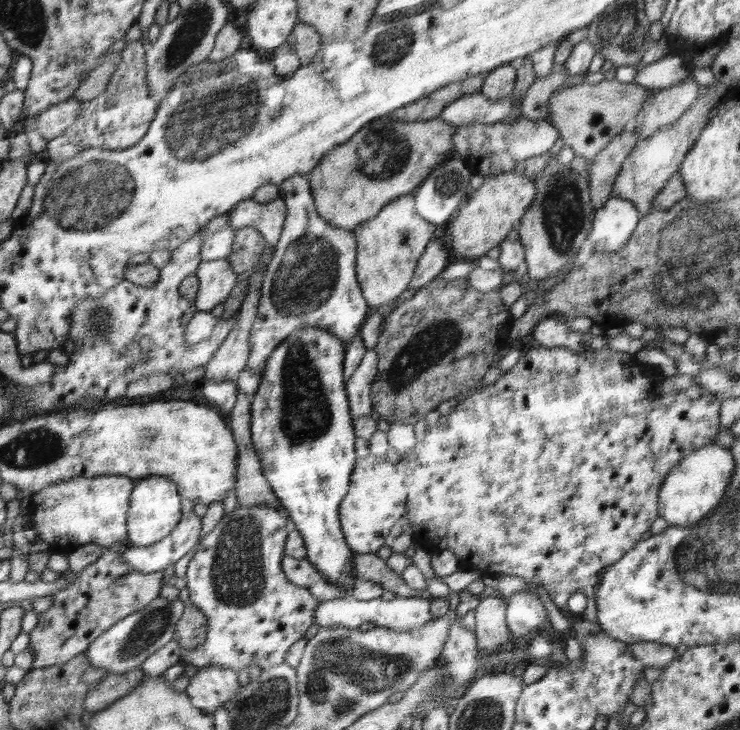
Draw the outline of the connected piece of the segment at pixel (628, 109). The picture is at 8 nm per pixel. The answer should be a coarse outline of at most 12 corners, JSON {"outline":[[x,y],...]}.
{"outline":[[616,78],[554,92],[546,120],[592,163],[655,92]]}

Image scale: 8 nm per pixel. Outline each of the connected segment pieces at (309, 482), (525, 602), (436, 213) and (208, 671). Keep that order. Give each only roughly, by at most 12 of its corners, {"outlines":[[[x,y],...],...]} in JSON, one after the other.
{"outlines":[[[344,344],[272,352],[254,450],[306,559],[350,591],[340,502],[358,460]],[[536,592],[508,597],[505,619],[522,638],[549,617]],[[460,158],[437,165],[413,192],[425,221],[445,226],[471,192]],[[198,668],[185,692],[192,706],[212,714],[240,693],[238,671]]]}

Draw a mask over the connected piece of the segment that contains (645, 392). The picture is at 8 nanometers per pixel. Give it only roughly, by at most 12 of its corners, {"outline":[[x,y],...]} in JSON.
{"outline":[[540,346],[401,454],[431,554],[559,609],[721,398]]}

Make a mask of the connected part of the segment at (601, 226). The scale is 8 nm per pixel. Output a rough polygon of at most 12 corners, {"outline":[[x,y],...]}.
{"outline":[[613,196],[595,209],[575,263],[617,252],[638,222],[633,202]]}

